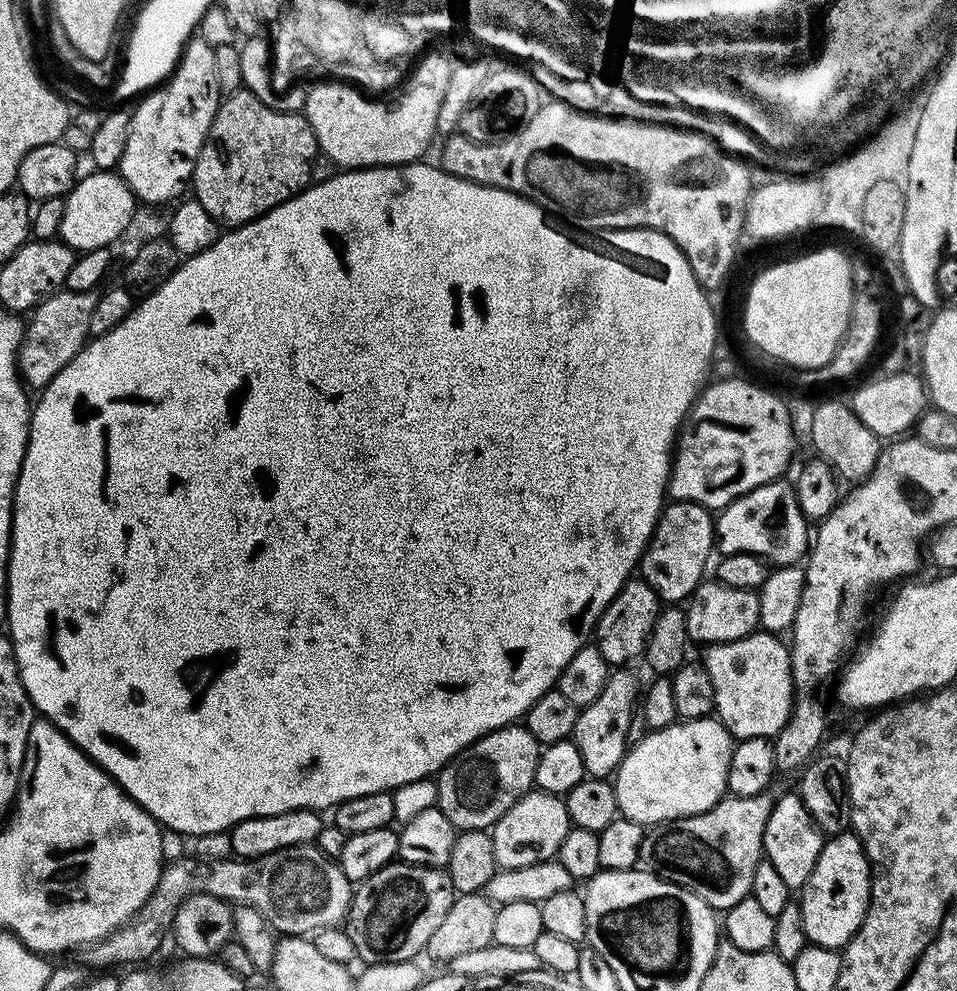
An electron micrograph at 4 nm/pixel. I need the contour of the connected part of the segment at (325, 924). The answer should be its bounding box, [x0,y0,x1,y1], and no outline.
[74,843,354,970]

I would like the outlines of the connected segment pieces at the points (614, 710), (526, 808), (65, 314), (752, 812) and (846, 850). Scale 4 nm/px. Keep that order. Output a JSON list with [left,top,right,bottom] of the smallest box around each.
[[574,666,642,778],[490,790,570,868],[16,290,100,390],[640,790,776,910],[798,832,872,950]]

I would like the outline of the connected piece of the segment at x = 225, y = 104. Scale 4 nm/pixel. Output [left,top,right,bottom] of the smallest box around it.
[190,90,318,229]

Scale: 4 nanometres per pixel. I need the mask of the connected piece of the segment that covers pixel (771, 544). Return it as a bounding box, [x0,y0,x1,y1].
[716,478,810,567]

